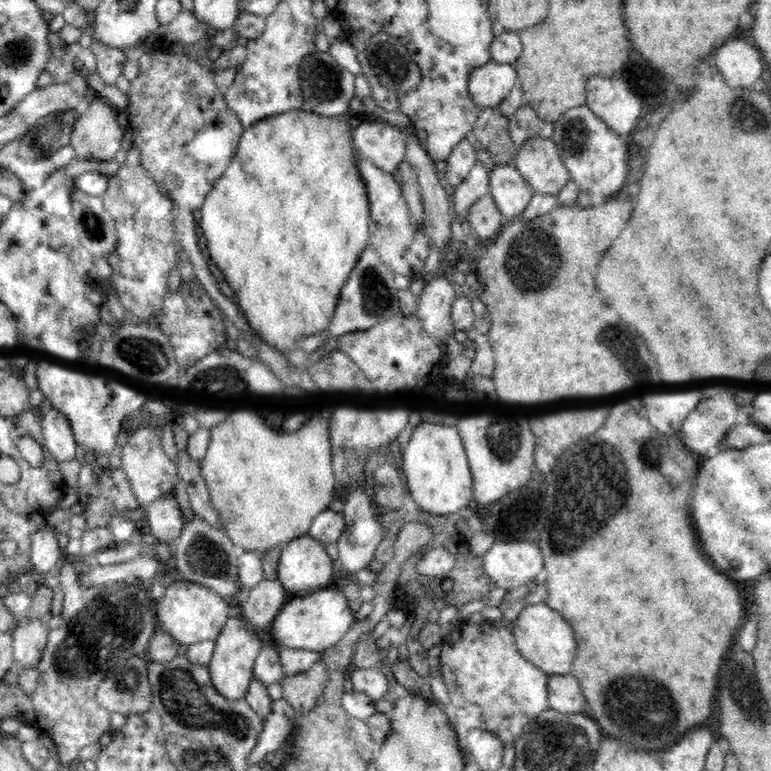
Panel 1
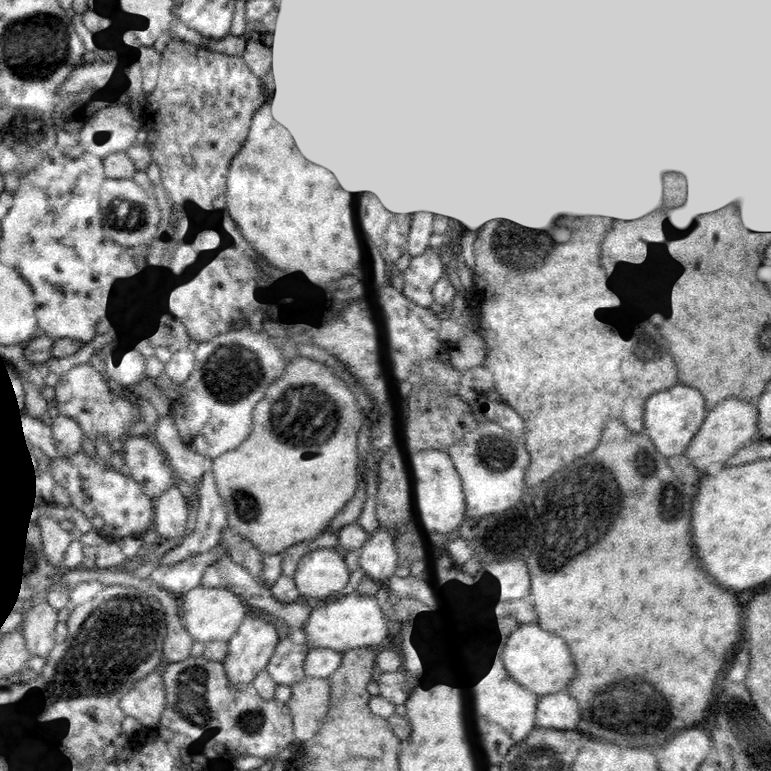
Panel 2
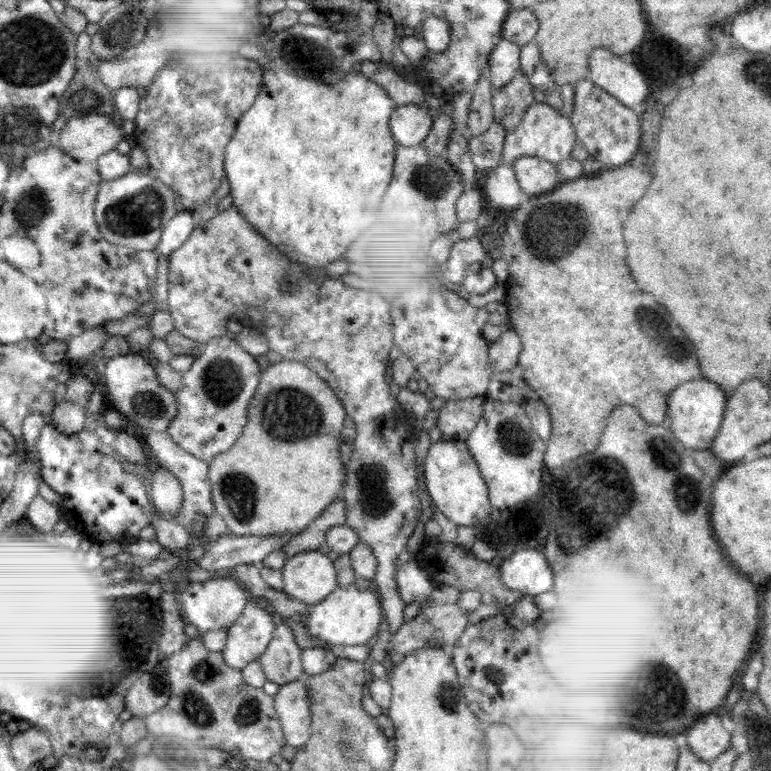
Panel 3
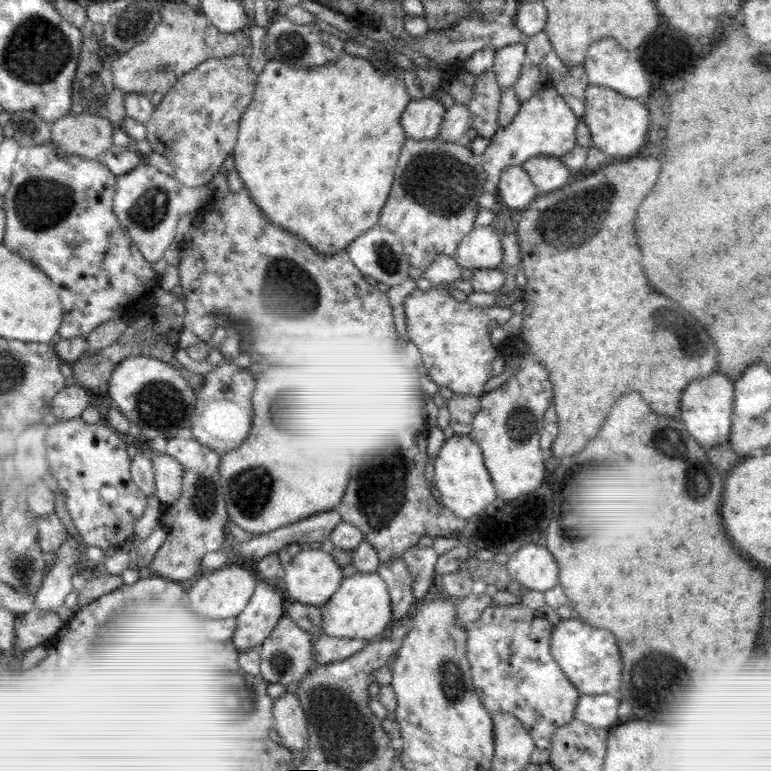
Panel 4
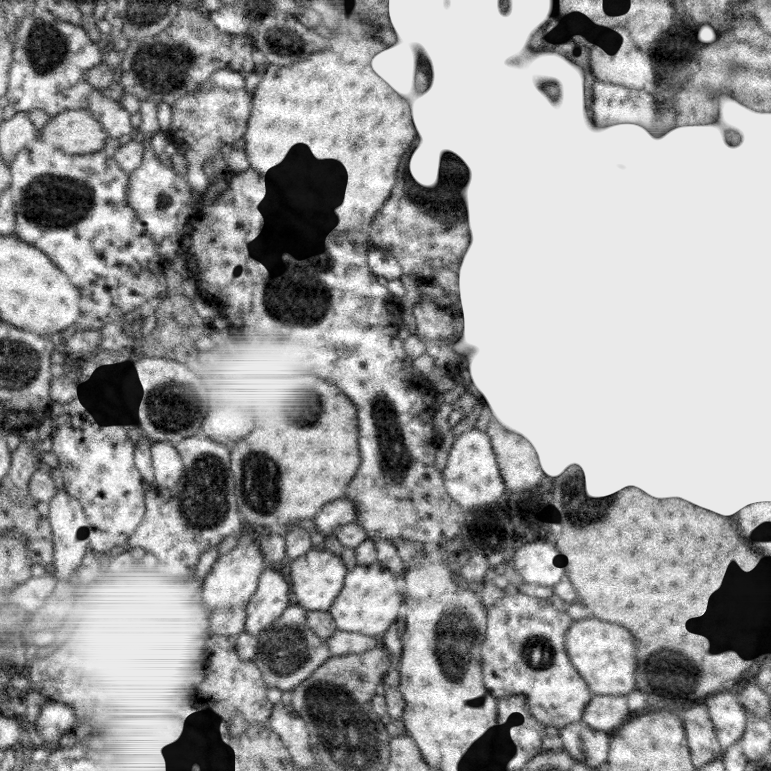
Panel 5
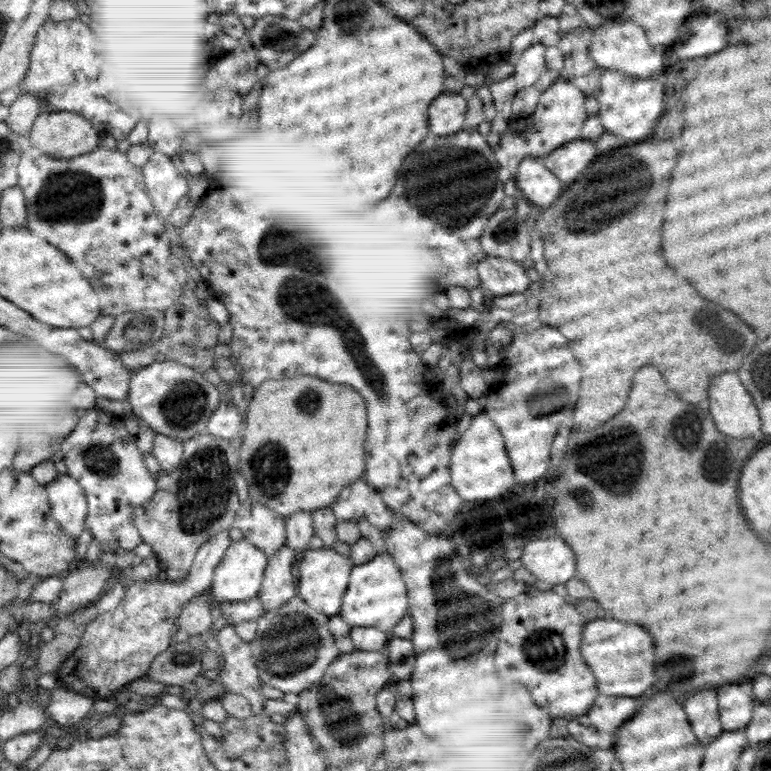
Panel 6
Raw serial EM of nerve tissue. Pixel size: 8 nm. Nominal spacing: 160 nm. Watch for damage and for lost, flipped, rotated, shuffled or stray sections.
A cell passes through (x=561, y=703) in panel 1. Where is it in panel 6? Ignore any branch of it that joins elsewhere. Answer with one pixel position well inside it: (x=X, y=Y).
(x=609, y=713)

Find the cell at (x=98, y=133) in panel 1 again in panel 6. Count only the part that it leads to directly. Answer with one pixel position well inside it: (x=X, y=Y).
(x=62, y=135)

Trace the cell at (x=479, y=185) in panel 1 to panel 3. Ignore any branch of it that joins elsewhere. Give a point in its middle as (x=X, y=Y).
(x=487, y=150)

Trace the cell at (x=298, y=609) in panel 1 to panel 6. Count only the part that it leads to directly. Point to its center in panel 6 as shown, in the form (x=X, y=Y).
(x=376, y=597)

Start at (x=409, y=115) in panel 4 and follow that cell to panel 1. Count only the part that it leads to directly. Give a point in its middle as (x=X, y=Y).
(x=383, y=144)

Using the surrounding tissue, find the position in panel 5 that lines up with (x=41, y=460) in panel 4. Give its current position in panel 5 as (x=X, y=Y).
(x=41, y=460)

